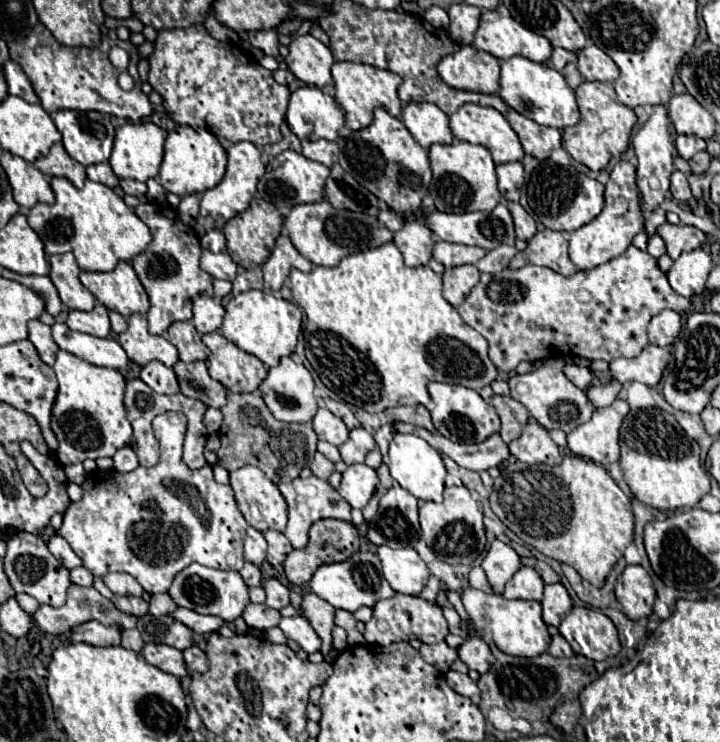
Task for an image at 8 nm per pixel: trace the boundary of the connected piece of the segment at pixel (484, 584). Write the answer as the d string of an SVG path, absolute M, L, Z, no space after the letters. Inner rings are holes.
M475 566L475 568L471 570L471 574L469 574L469 584L471 584L473 588L477 588L477 590L483 590L483 592L495 594L493 588L489 588L489 580L487 580L485 570L483 570L481 566Z

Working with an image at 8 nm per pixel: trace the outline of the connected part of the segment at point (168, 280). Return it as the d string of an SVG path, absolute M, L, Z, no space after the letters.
M147 202L147 204L139 204L135 208L135 214L149 226L153 240L145 252L137 254L131 260L131 266L149 294L149 302L151 302L151 308L147 312L149 332L163 334L173 322L191 320L193 316L191 304L195 296L199 294L213 296L213 284L211 284L213 278L199 268L201 246L195 230L189 228L187 224L181 224L173 208L169 208L167 204Z

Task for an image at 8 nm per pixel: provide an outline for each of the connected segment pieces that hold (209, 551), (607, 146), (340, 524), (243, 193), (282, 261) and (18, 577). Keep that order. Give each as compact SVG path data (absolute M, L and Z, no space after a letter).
M165 412L155 416L153 432L161 450L159 464L153 468L139 466L133 472L91 472L81 484L83 498L63 514L59 534L93 576L101 578L113 570L127 572L149 594L167 592L175 574L193 562L221 570L241 570L247 522L235 504L231 486L215 482L211 466L191 470L181 460L183 414Z
M583 82L577 90L577 104L581 110L581 120L573 128L563 130L563 148L581 164L593 172L603 170L611 158L621 156L629 148L631 130L637 122L637 116L631 108L619 104L613 96L613 90L603 82Z
M317 520L309 530L309 544L303 550L293 550L285 560L285 574L291 584L307 584L313 576L313 572L321 564L331 562L343 562L347 560L357 548L359 548L359 532L353 524L343 520Z
M237 142L233 144L229 150L229 162L227 162L227 172L225 178L211 190L205 190L201 194L201 216L197 220L197 234L205 234L211 228L223 230L223 226L237 214L245 212L245 208L249 208L249 202L253 200L253 194L257 190L257 182L265 172L265 164L259 158L259 150L255 144L251 142Z
M281 234L277 238L275 250L271 252L269 260L263 264L263 276L265 276L267 286L271 290L279 290L283 286L285 278L289 276L291 268L297 268L301 272L309 272L313 268L313 264L293 246L289 236Z
M15 532L7 538L7 554L5 554L5 574L15 592L25 592L39 600L41 604L61 606L65 602L67 588L71 586L69 570L47 550L47 544L33 534Z

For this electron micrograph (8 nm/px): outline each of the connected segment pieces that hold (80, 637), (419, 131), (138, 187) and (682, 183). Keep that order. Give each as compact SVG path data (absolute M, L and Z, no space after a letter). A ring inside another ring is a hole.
M97 620L79 624L69 634L71 642L85 642L91 646L117 646L121 642L121 630L117 626L103 626Z
M411 102L403 108L401 120L407 126L407 130L411 132L411 136L423 148L429 148L433 144L451 144L453 142L453 134L449 130L449 118L435 104Z
M119 180L119 186L123 188L125 194L131 194L131 196L143 196L147 192L147 186L143 182L137 182L137 180Z
M675 170L673 176L671 176L671 196L677 200L677 202L687 202L693 198L691 194L691 188L687 184L687 178L683 172Z

